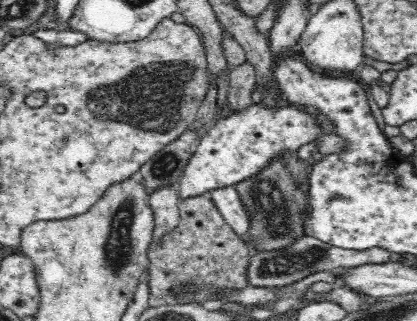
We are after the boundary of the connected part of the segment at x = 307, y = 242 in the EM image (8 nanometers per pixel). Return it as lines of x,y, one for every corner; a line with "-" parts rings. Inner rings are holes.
304,234
282,250
253,251
245,277
252,287
277,288
300,282
316,272
356,268
364,264
384,264
388,262
388,258
390,258
390,252
381,249
366,251
338,249

